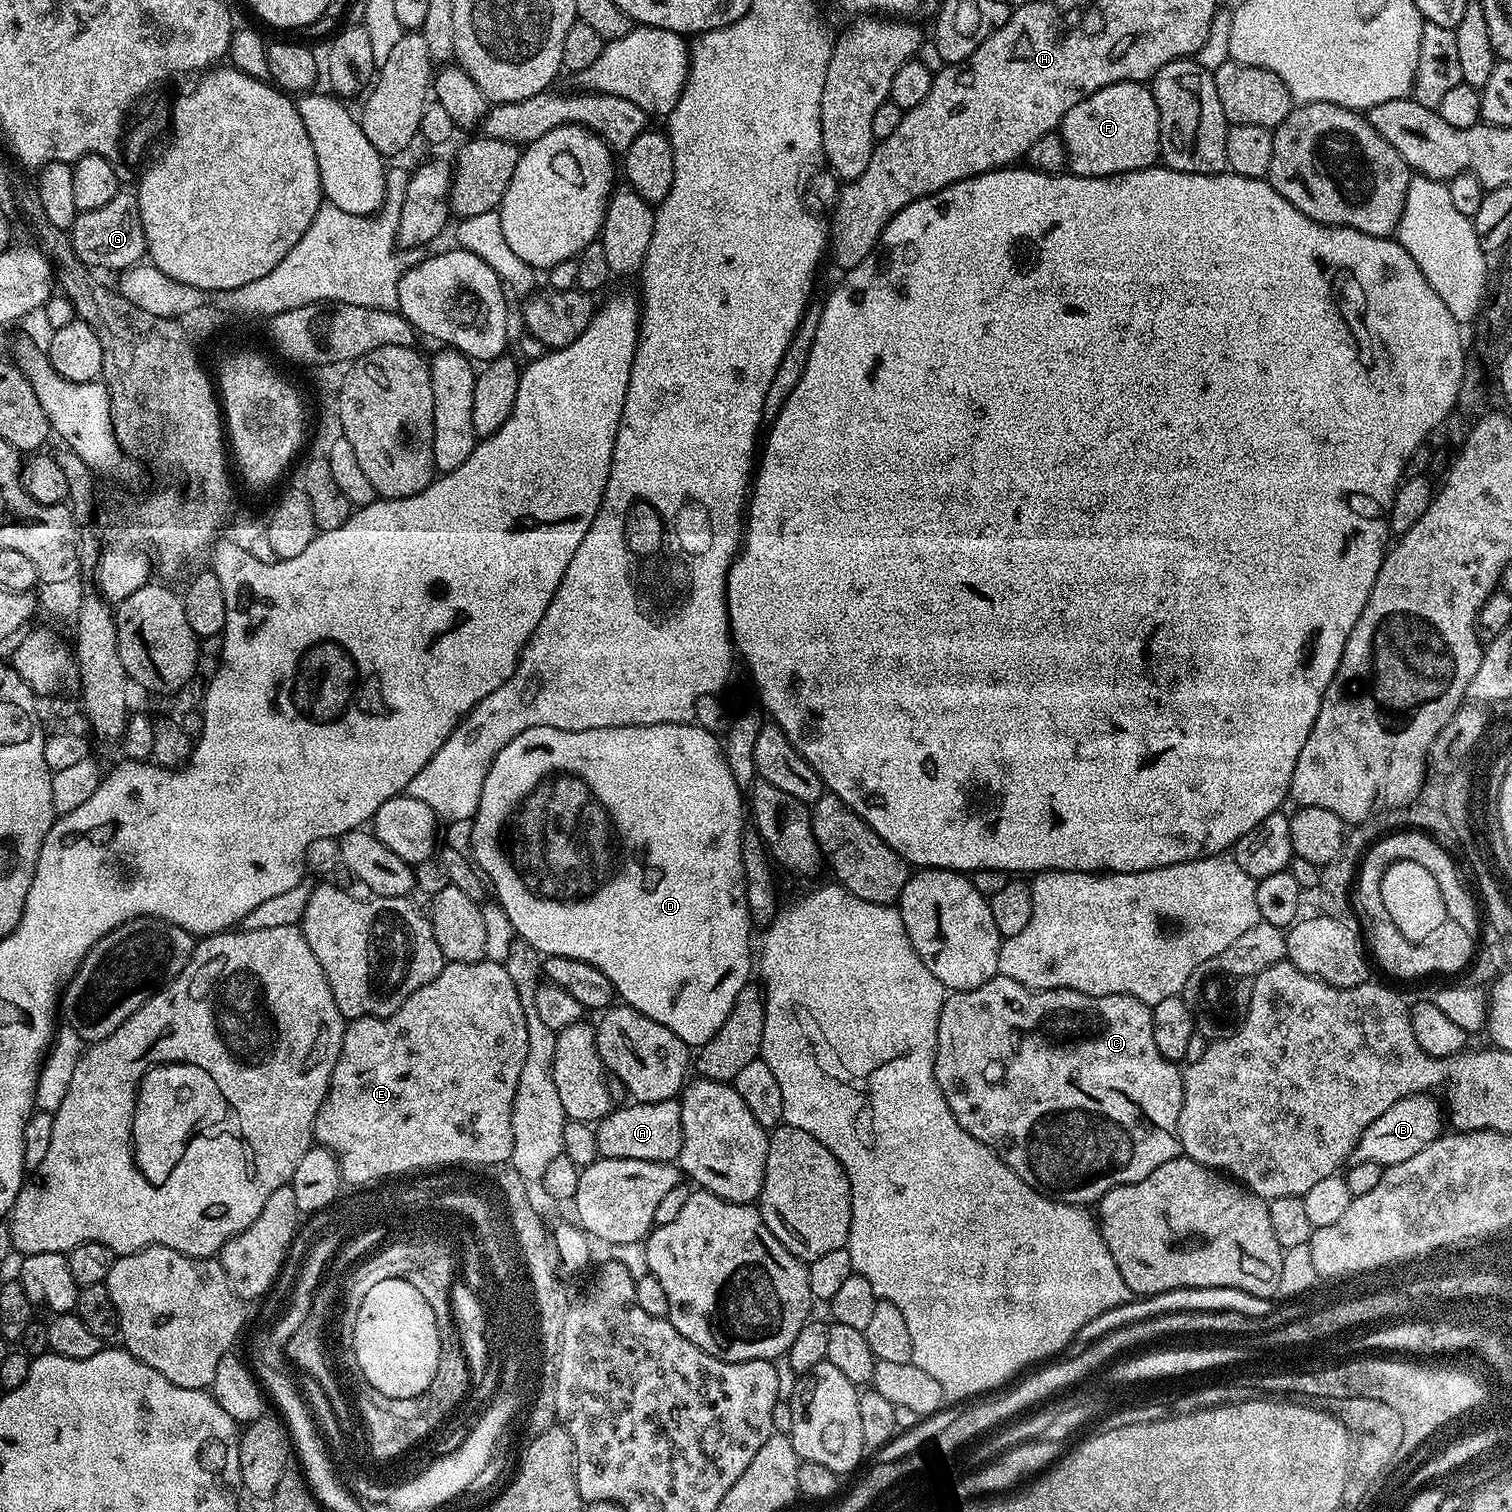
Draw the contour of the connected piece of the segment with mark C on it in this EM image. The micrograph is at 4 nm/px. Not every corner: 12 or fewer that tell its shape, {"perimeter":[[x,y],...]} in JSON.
{"perimeter":[[952,992],[936,1081],[1030,1187],[1095,1205],[1181,1155],[1133,996]]}

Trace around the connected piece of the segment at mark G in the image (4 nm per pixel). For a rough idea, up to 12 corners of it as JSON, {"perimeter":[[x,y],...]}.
{"perimeter":[[135,195],[79,213],[76,257],[92,270],[123,270],[148,243]]}

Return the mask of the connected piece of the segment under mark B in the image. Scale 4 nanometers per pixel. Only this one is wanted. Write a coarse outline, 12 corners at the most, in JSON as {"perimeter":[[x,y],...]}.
{"perimeter":[[1432,1094],[1394,1102],[1351,1163],[1406,1162],[1446,1128]]}

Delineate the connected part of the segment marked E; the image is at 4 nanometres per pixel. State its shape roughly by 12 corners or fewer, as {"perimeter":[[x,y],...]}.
{"perimeter":[[499,959],[345,1027],[314,1140],[352,1184],[503,1165]]}

